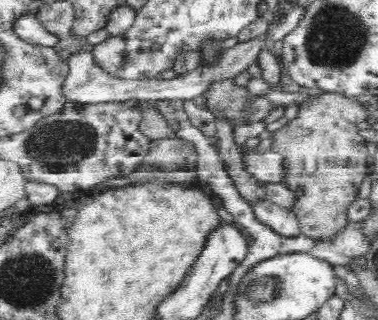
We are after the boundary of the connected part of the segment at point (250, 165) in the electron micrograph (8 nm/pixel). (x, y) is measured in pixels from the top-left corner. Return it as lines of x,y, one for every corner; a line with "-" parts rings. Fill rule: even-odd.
249,150
243,157
244,171
261,185
282,181
282,160
277,153
269,150
265,153
255,153

